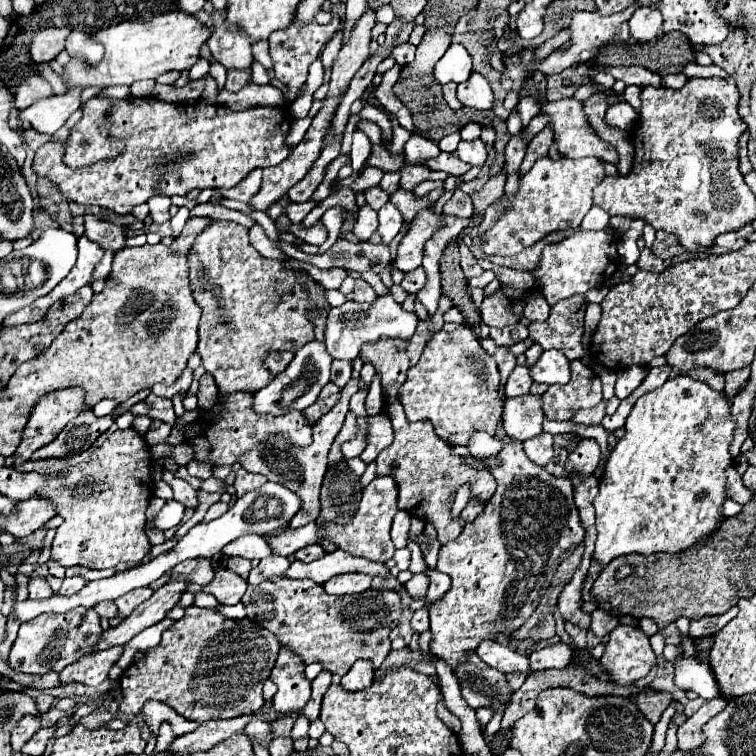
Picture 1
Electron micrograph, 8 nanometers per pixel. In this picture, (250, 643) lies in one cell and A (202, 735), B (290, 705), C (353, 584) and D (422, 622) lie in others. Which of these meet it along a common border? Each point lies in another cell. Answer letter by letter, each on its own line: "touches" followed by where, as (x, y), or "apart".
A: touches (227, 718)
B: touches (274, 662)
C: apart
D: apart

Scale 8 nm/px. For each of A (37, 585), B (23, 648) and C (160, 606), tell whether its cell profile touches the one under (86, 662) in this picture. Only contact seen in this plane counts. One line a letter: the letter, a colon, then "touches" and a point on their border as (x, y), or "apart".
A: apart
B: touches (77, 659)
C: touches (109, 647)

